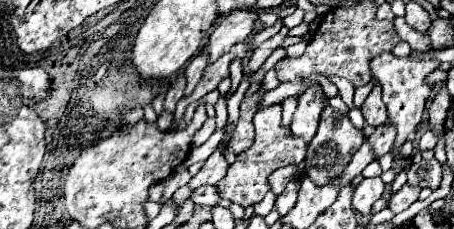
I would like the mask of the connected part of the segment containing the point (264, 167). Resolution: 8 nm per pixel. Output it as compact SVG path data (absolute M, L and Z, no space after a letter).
M279 103L257 111L255 117L253 117L253 123L255 123L255 141L253 141L253 145L247 151L237 155L235 163L229 165L227 175L219 183L221 195L225 199L231 199L233 203L243 205L243 207L259 203L265 197L265 193L271 189L271 187L267 187L267 179L275 169L291 165L291 163L299 165L305 159L305 153L307 153L307 143L303 139L293 139L281 127L281 105Z

